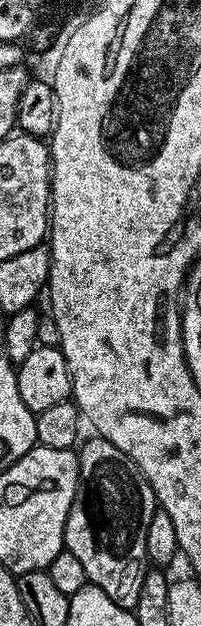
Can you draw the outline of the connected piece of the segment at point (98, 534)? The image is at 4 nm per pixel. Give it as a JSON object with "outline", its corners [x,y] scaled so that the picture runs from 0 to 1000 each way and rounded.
{"outline":[[[458,695],[458,700],[428,704],[388,717],[398,764],[368,804],[348,810],[348,823],[328,829],[318,875],[408,898],[408,907],[428,912],[453,933],[527,944],[527,950],[547,950],[547,957],[567,957],[587,970],[672,974],[687,944],[706,944],[706,925],[741,901],[726,848],[746,842],[746,829],[786,816],[786,802],[697,748],[622,724],[587,720],[567,708],[547,708],[493,695]]]}

